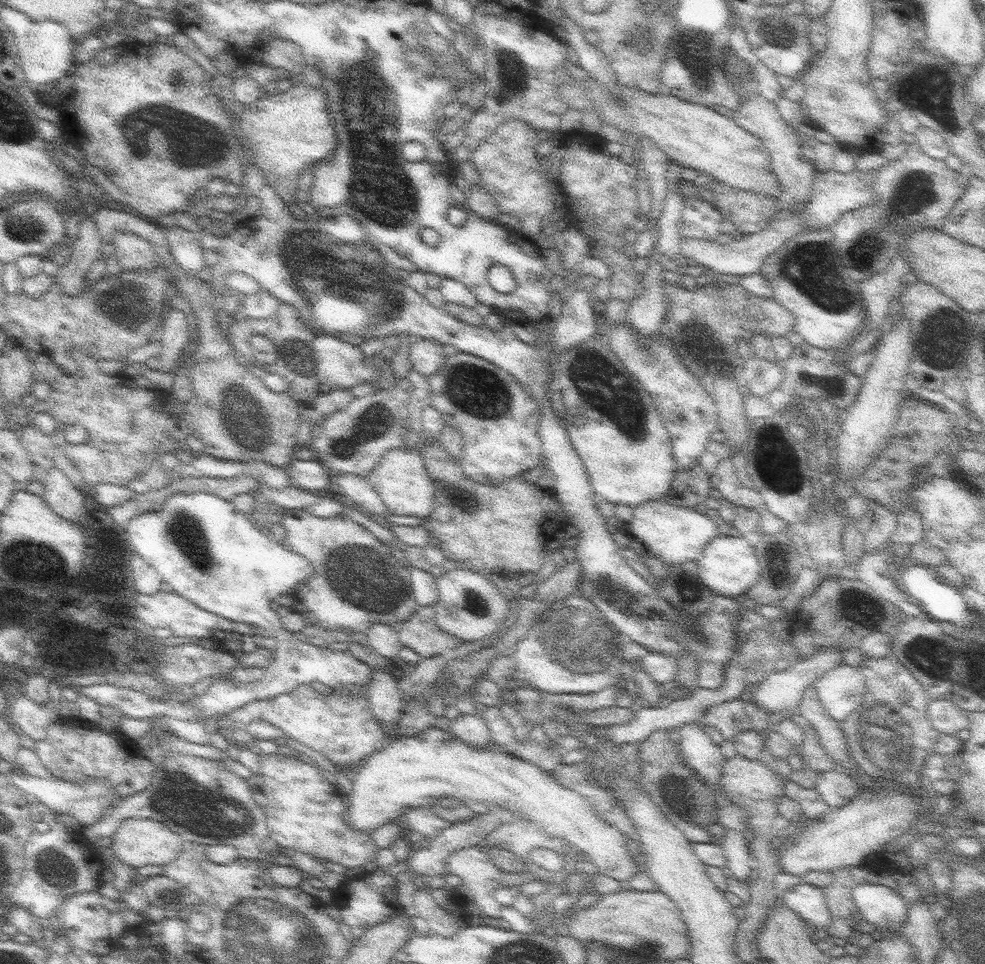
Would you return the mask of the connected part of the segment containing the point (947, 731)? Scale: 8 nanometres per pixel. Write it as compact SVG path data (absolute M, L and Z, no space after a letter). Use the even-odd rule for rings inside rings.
M949 700L929 702L927 718L939 736L957 736L969 724L969 714Z

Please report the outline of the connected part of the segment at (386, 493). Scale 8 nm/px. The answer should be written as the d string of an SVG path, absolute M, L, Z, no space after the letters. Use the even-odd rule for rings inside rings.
M399 446L389 450L387 454L381 456L381 460L373 466L369 472L369 482L373 488L379 492L381 500L385 502L385 508L391 514L397 516L415 516L419 520L425 520L435 508L435 486L431 476L425 470L425 464L421 460L421 448L411 448L411 446Z

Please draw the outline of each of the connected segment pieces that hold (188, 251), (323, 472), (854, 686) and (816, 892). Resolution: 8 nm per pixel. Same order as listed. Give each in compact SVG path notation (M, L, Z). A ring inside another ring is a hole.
M179 226L163 228L163 230L165 230L165 240L169 244L175 264L187 276L197 276L205 268L203 250L201 250L201 242L199 242L197 234L191 234Z
M297 456L293 458L291 466L287 468L289 476L291 476L291 482L293 486L297 488L303 488L303 490L321 490L325 486L333 486L333 478L331 474L327 472L327 468L317 460L309 460L309 462L303 462L299 460Z
M847 660L821 674L813 682L815 694L823 710L835 722L845 722L847 716L855 714L865 696L865 676L859 672L855 660Z
M801 882L783 892L783 902L807 924L811 924L813 930L827 930L827 924L831 922L831 912L821 888Z

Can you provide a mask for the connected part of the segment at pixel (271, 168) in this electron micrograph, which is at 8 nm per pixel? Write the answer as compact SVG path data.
M303 84L291 86L287 92L277 92L275 96L261 98L251 106L243 106L239 126L249 142L261 176L275 190L285 206L295 200L299 176L305 170L315 168L321 160L329 158L337 142L323 90L307 88Z

